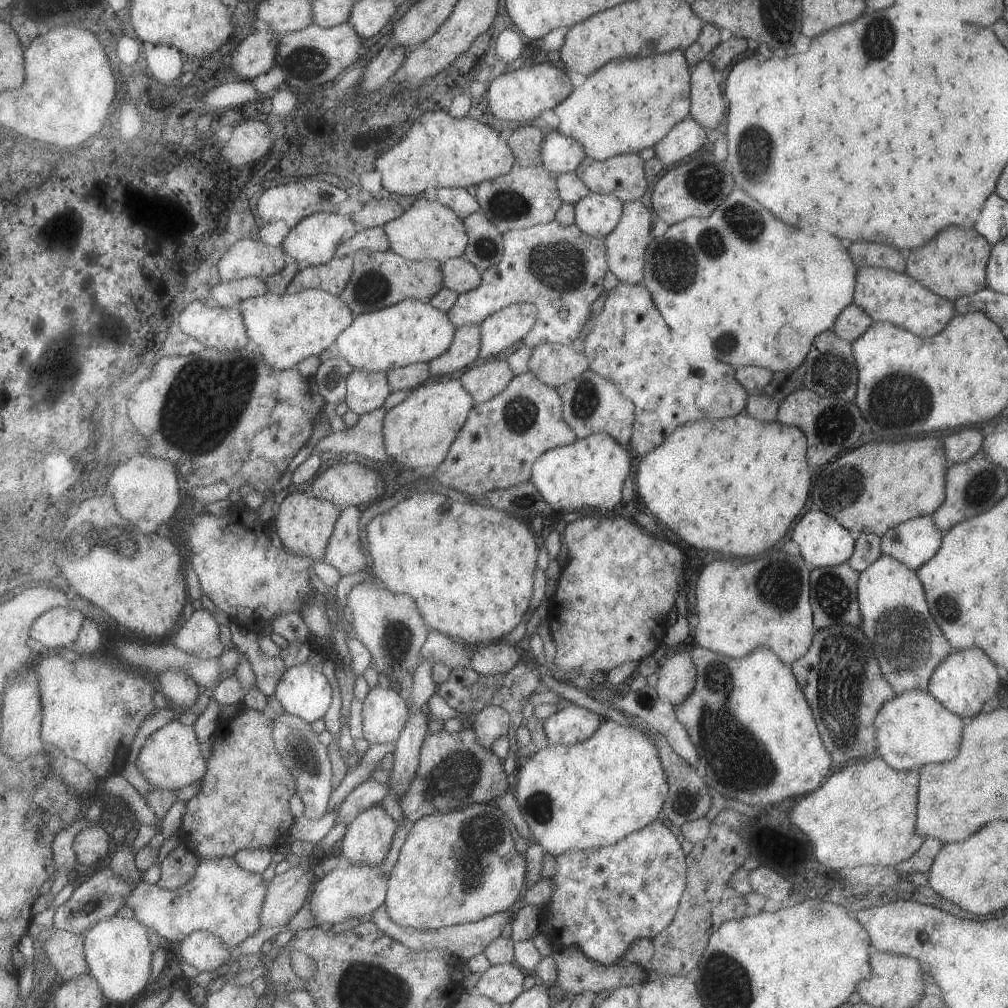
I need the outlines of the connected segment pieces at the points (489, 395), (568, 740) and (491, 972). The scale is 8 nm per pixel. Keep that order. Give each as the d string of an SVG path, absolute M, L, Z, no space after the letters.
M494 360L469 369L461 379L464 386L475 396L476 403L487 403L504 393L516 377L508 361Z
M573 698L565 704L565 707L554 716L551 716L545 722L549 739L554 745L577 745L582 741L586 741L593 736L594 733L604 724L604 718L590 712L590 709L582 708L577 701Z
M516 962L494 965L481 977L476 991L500 1004L510 1002L512 1005L528 990L526 987L529 986L530 977L525 968L521 968Z

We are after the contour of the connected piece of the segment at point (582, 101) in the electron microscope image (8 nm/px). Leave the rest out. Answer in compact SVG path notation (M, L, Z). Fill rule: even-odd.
M684 50L662 53L630 60L614 60L588 75L584 84L574 91L554 110L561 122L559 130L582 142L588 157L595 161L605 161L616 155L639 153L654 147L677 125L689 116L691 111L691 69Z

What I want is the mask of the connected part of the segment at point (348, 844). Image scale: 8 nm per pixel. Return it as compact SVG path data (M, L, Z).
M381 805L363 812L347 829L343 855L352 864L383 866L392 852L399 823Z

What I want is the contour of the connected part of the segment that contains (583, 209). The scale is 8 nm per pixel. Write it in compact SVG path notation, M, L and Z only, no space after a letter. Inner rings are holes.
M590 193L577 204L577 225L587 235L606 237L621 222L622 201L610 193Z

